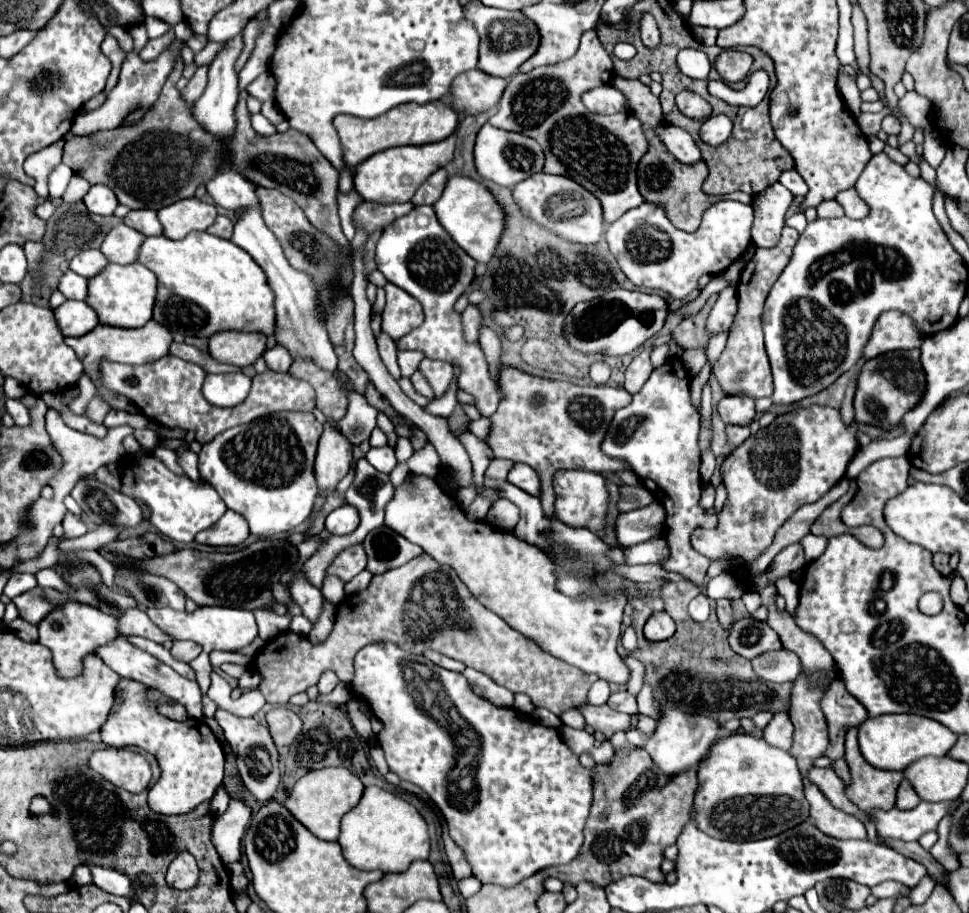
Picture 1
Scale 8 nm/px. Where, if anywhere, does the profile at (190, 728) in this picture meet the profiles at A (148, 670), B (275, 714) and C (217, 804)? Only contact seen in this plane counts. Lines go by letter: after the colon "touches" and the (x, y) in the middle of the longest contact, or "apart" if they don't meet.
A: touches (136, 681)
B: apart
C: touches (213, 793)

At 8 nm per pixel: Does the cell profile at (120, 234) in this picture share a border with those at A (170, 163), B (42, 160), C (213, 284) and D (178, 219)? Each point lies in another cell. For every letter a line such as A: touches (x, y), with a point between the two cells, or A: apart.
A: apart
B: apart
C: touches (138, 248)
D: apart

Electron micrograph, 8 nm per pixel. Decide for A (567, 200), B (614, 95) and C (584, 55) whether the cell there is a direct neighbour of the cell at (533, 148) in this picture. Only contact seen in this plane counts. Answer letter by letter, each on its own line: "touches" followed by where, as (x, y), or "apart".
A: touches (527, 177)
B: apart
C: touches (522, 135)

